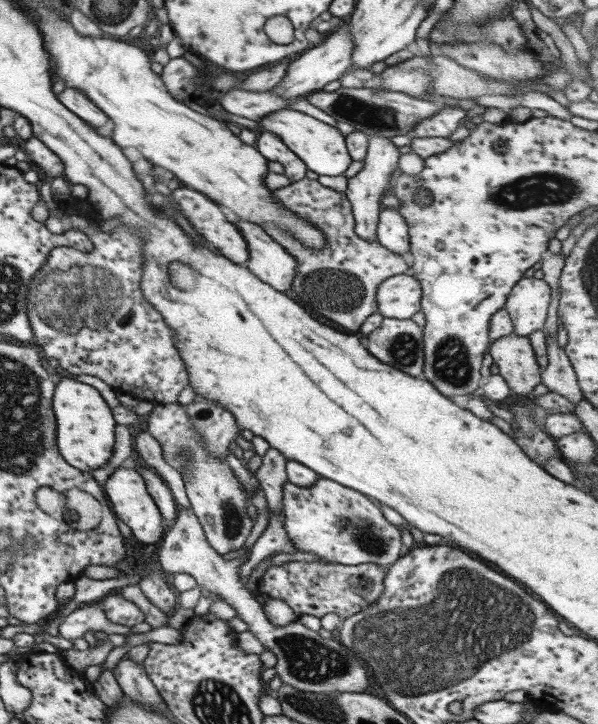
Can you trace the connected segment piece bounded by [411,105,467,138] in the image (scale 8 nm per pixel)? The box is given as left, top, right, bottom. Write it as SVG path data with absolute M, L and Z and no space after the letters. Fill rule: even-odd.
M442 105L442 110L440 110L436 116L424 118L418 122L418 124L415 124L411 135L422 138L447 138L460 126L466 116L467 112L460 108Z

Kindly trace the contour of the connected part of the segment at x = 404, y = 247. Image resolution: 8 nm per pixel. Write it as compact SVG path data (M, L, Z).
M382 208L376 232L377 242L390 253L401 255L409 251L408 225L397 209Z

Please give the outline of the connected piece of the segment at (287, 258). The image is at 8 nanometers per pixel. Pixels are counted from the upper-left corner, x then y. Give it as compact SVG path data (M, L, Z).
M230 216L248 244L249 258L244 264L260 280L285 293L297 271L297 260L256 223Z

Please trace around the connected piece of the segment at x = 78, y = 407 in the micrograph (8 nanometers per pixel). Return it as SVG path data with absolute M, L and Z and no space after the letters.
M68 377L61 378L54 389L54 414L56 418L56 442L58 451L64 456L64 461L72 464L74 468L82 472L94 472L104 468L114 454L116 421L110 406L98 390L88 384L76 381Z

